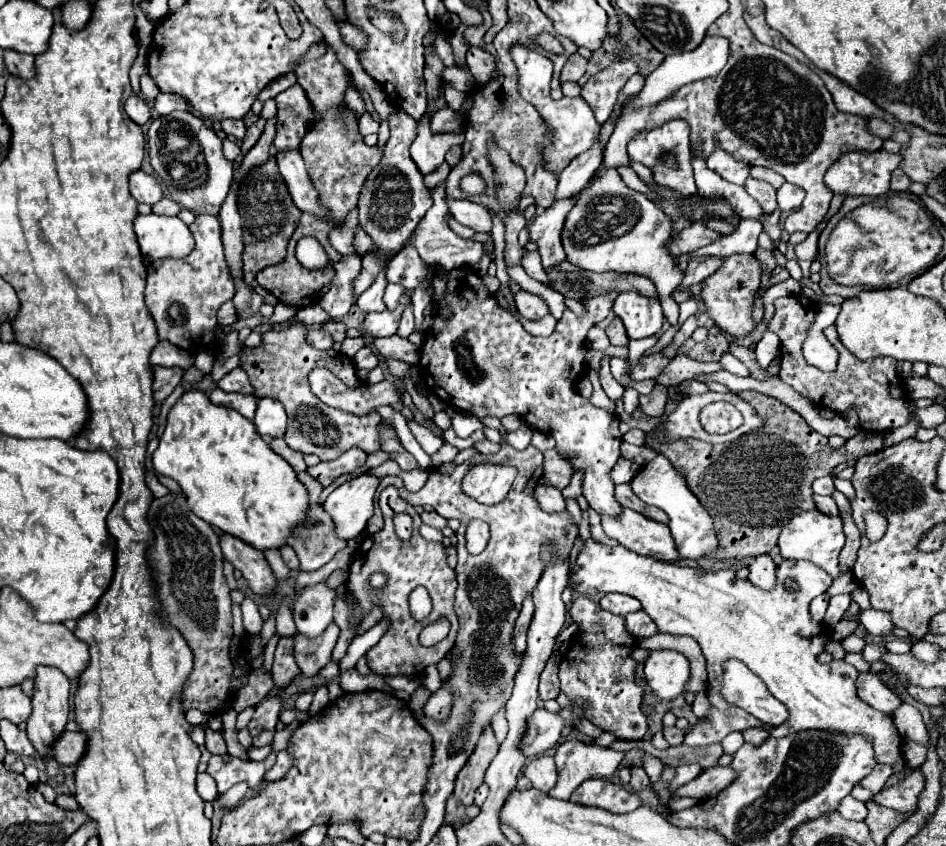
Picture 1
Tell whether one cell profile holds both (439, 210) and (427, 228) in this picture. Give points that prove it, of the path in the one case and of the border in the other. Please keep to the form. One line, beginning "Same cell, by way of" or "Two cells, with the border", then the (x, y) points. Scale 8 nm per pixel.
Same cell, by way of (431, 217)

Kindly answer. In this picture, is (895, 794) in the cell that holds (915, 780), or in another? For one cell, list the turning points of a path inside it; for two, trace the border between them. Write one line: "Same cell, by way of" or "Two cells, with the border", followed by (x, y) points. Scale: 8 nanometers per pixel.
Same cell, by way of (903, 785)

